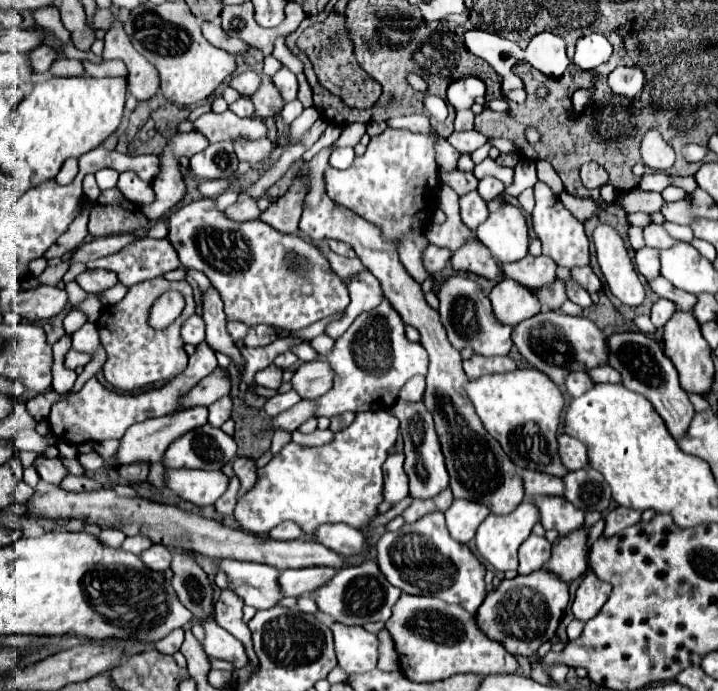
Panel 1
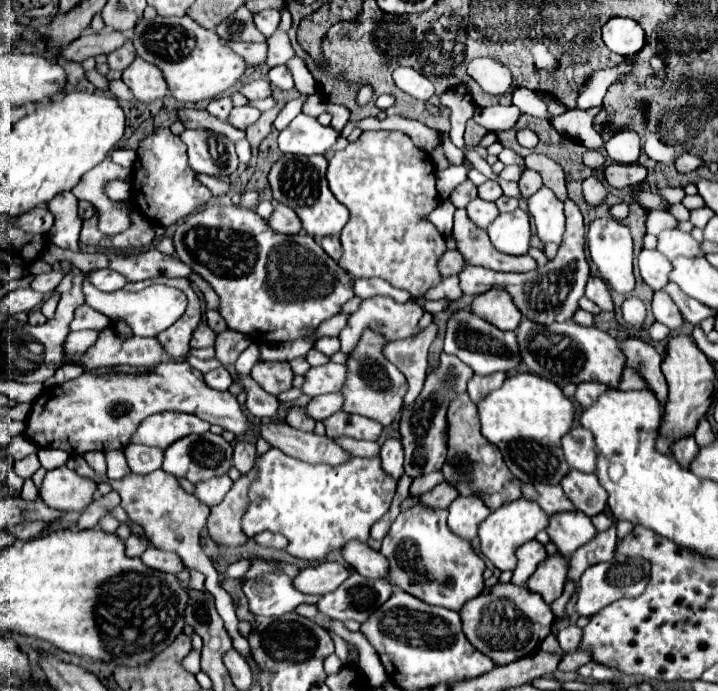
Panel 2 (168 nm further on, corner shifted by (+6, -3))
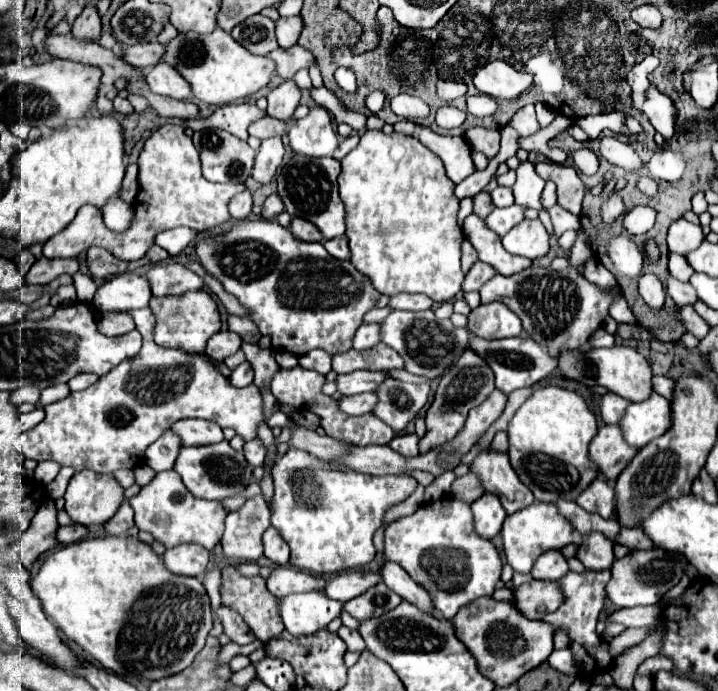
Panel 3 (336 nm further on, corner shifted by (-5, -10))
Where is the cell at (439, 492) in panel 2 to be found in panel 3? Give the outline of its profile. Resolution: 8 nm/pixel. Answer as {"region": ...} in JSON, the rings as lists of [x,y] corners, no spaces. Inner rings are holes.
{"region":[[[468,473],[468,475],[464,475],[464,477],[460,477],[460,479],[456,479],[456,481],[452,483],[452,495],[454,495],[456,499],[460,499],[460,501],[464,501],[464,503],[470,505],[470,503],[474,503],[478,497],[484,495],[484,489],[480,487],[476,475]]]}

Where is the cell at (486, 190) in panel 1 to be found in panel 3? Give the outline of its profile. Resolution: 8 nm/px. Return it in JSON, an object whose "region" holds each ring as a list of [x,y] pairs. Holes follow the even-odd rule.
{"region":[[[496,187],[492,193],[490,193],[492,201],[496,207],[508,207],[514,203],[514,195],[512,195],[512,189],[510,187]]]}

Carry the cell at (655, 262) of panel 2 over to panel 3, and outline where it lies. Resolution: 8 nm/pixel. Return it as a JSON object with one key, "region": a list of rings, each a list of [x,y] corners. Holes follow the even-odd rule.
{"region":[[[668,275],[666,293],[674,299],[676,305],[692,305],[692,303],[698,299],[698,297],[696,297],[696,291],[694,291],[694,287],[690,287],[690,283],[678,281],[678,279],[672,277],[672,275]]]}

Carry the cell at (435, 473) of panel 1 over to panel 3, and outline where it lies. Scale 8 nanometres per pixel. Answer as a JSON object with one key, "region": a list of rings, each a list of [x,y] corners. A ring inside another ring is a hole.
{"region":[[[464,351],[464,355],[442,375],[434,401],[426,411],[426,435],[420,439],[420,453],[438,449],[450,439],[454,439],[462,431],[468,411],[480,405],[492,391],[494,379],[492,371],[488,371],[488,365],[482,359],[478,359],[478,355],[472,355],[472,351]]]}

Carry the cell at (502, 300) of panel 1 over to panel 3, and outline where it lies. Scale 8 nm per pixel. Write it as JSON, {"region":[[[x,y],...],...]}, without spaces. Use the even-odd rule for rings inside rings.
{"region":[[[494,301],[470,311],[468,329],[486,339],[506,339],[522,333],[522,321],[502,301]]]}

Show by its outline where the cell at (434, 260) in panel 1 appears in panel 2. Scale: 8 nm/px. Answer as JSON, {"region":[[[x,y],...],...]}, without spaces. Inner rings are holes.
{"region":[[[447,250],[439,260],[439,270],[443,276],[457,276],[463,266],[465,266],[465,258],[455,250]]]}

